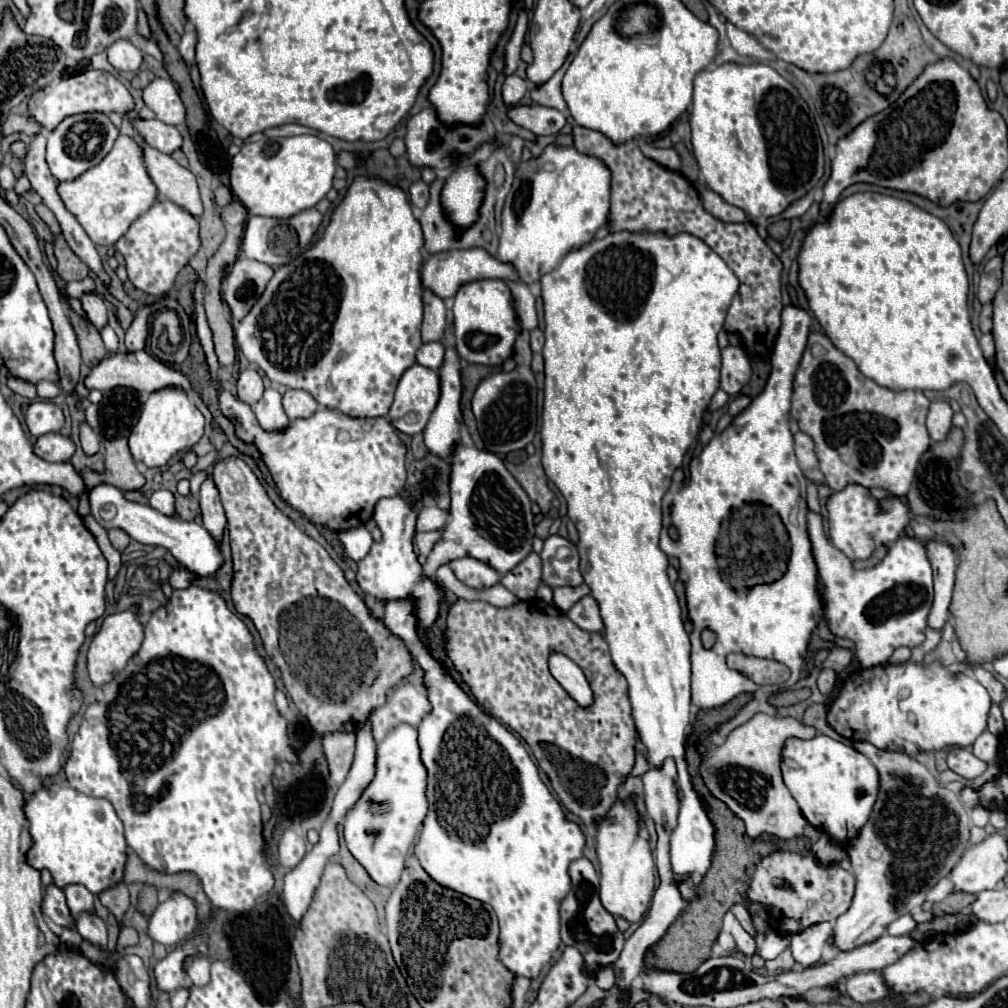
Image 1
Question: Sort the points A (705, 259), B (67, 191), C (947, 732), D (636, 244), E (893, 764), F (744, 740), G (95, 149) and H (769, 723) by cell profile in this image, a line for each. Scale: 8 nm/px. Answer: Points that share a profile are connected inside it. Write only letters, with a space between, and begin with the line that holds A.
A D
B
C
E
F H
G

